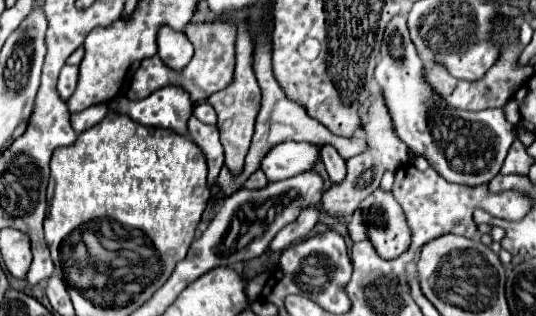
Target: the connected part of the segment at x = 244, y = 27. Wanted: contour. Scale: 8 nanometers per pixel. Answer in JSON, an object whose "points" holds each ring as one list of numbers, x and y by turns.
{"points":[[242,22,238,26,238,42,236,42,236,70,234,70,234,82,208,98,208,102,214,106,218,114,218,130,220,130,220,142,224,146,224,166,230,170,230,174,236,178,244,170,244,158,250,148,250,140,256,128,256,116,260,110,260,88,254,78,252,70,252,34,248,28,248,22]]}

